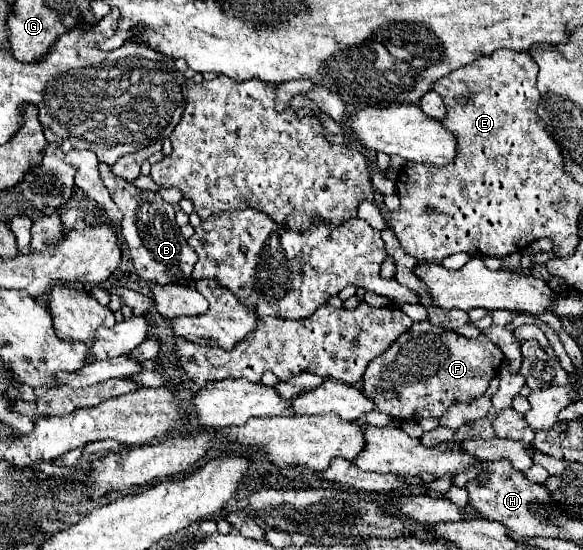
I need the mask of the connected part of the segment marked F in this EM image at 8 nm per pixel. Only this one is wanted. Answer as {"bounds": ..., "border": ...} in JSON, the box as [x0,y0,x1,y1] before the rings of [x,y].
{"bounds":[363,321,503,421],"border":[[[421,321],[413,323],[411,329],[405,331],[381,357],[369,363],[363,377],[363,391],[369,399],[375,401],[381,413],[387,413],[391,417],[399,417],[405,421],[423,417],[443,417],[451,405],[471,403],[481,397],[487,391],[489,381],[497,375],[503,357],[503,351],[493,345],[485,335],[479,335],[477,339],[467,339],[459,333],[435,327],[429,321]]]}

